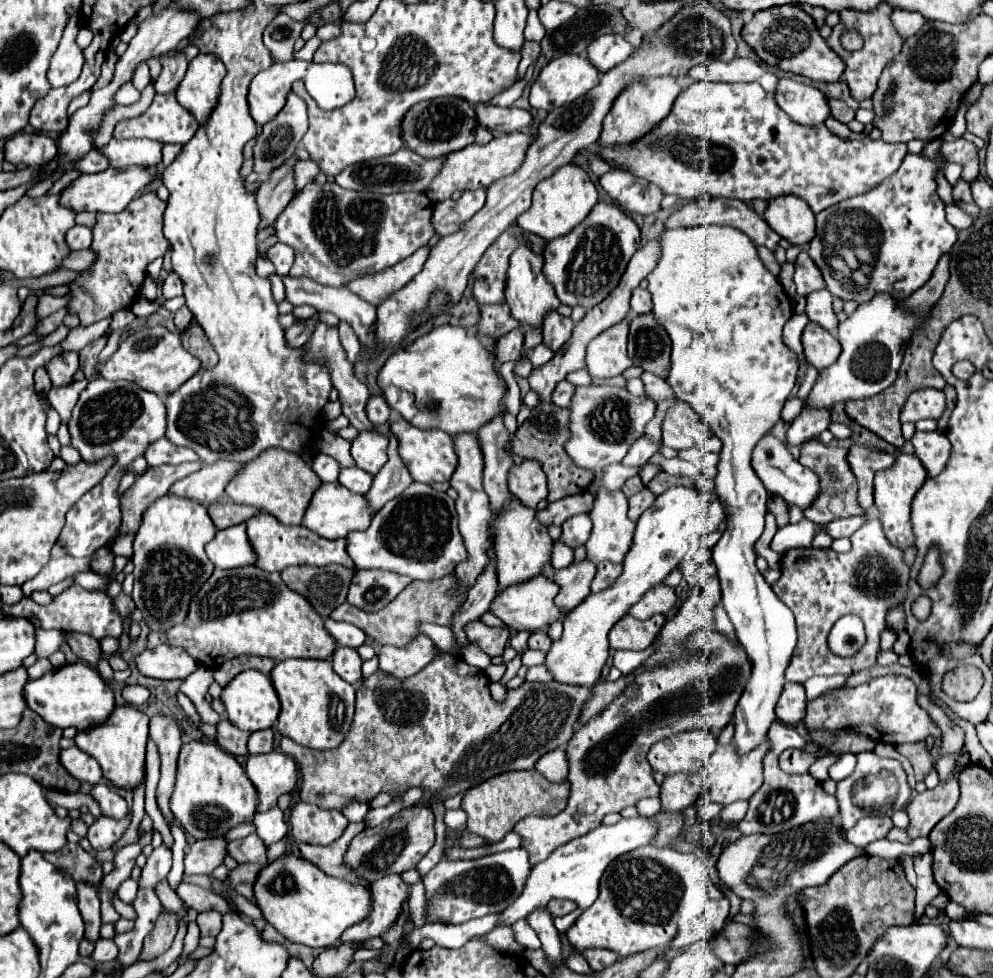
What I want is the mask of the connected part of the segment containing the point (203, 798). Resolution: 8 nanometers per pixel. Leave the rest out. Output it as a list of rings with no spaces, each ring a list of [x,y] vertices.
[[[190,741],[182,745],[178,757],[178,777],[170,809],[178,825],[182,825],[192,839],[220,837],[222,831],[254,821],[256,789],[234,755],[216,747],[214,741]]]

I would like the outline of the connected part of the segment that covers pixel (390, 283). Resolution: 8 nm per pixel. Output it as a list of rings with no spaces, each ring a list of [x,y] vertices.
[[[422,245],[416,253],[412,253],[408,259],[400,261],[392,269],[386,269],[384,273],[362,277],[358,281],[352,281],[348,285],[350,291],[360,295],[362,299],[370,301],[372,305],[380,305],[386,297],[390,297],[396,289],[404,287],[408,281],[412,281],[414,275],[418,275],[430,255],[430,245]]]

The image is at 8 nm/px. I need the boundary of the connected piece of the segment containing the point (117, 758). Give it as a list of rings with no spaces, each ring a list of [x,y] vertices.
[[[132,705],[116,707],[108,721],[102,725],[96,725],[92,729],[82,729],[76,733],[74,741],[76,747],[80,747],[84,753],[92,755],[100,767],[102,775],[112,781],[116,787],[134,789],[142,777],[144,777],[144,757],[146,757],[146,743],[148,743],[148,715],[140,713]]]

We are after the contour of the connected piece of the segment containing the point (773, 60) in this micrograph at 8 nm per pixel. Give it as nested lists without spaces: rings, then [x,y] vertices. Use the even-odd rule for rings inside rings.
[[[774,5],[770,9],[758,11],[754,19],[744,25],[742,39],[766,65],[780,67],[782,71],[794,75],[804,75],[812,81],[832,83],[844,73],[844,61],[840,61],[840,55],[826,45],[826,39],[822,39],[814,19],[800,5]]]

